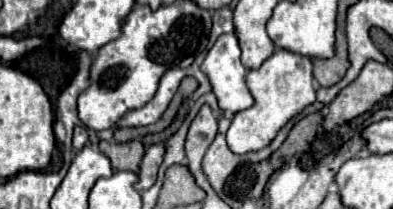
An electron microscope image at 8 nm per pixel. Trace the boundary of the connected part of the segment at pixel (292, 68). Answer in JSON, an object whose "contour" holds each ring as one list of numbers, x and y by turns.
{"contour":[[276,49,274,55,266,59,260,69,248,71,246,85,254,97,254,105,246,111,236,113,232,119,226,139,228,147,234,153,250,153,266,147,294,115,298,115,306,105,316,101,312,59,284,49]]}

